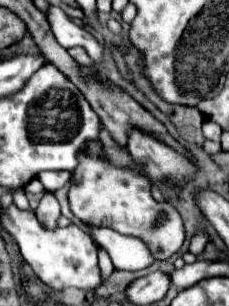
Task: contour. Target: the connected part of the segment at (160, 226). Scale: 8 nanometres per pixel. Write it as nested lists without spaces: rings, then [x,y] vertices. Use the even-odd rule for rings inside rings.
[[[89,145],[89,153],[81,157],[81,165],[73,171],[69,205],[73,215],[89,227],[109,227],[121,235],[131,235],[141,239],[155,259],[169,259],[179,251],[185,239],[183,221],[179,213],[167,203],[157,203],[151,197],[151,185],[145,177],[135,171],[115,167],[101,159],[103,145]],[[165,213],[165,217],[161,217]]]

